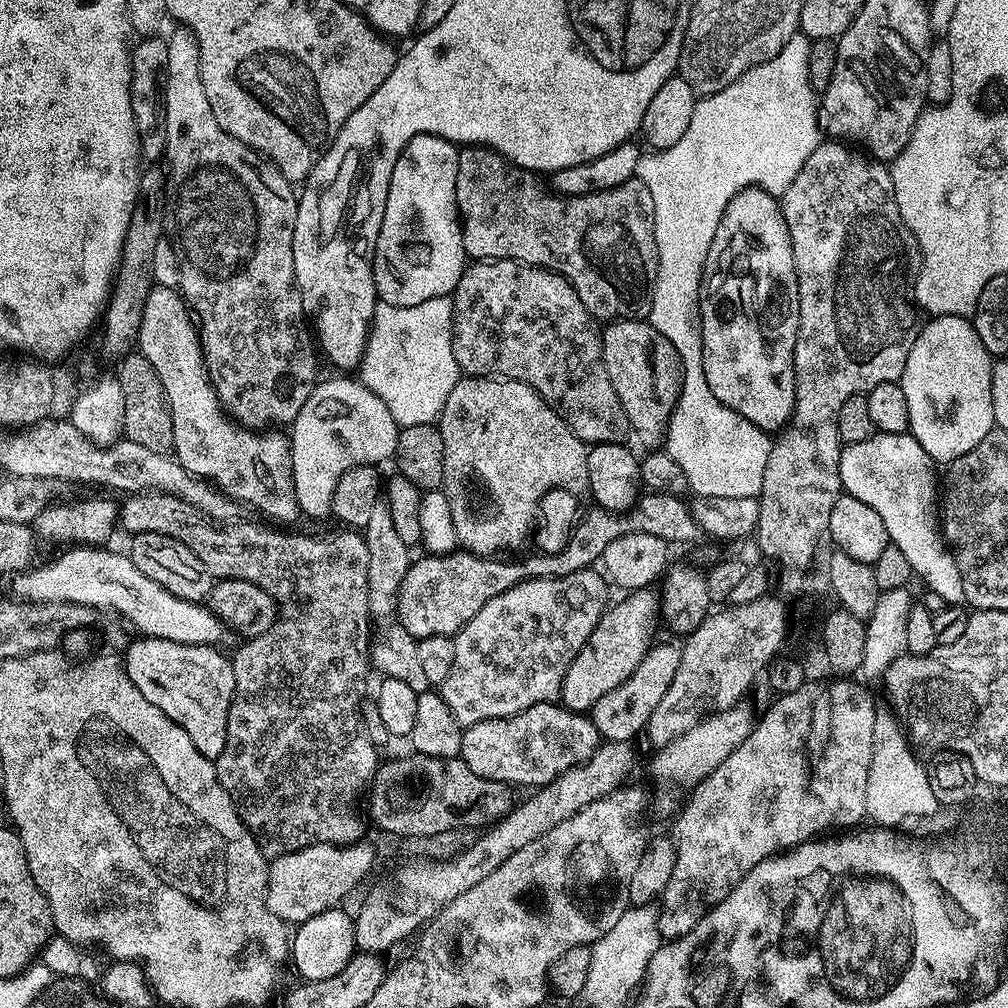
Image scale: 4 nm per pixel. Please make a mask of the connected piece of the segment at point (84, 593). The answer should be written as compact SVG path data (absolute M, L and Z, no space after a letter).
M72 546L64 551L68 550L53 564L27 573L26 596L29 601L58 600L112 609L129 623L131 621L140 631L137 633L157 640L216 646L226 635L224 623L203 603L183 600L170 594L170 590L158 586L158 582L146 578L146 574L134 566L131 555L107 552L109 549L104 546Z

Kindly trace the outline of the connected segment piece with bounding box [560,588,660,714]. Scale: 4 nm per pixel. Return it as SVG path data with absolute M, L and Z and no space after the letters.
M641 588L627 593L625 600L620 600L605 611L604 617L594 626L590 638L586 638L586 646L570 662L570 670L566 670L566 678L562 682L560 700L563 707L572 712L587 713L602 698L602 694L610 694L614 686L622 686L640 664L645 663L648 649L653 647L652 635L658 628L660 616L660 598L652 588Z

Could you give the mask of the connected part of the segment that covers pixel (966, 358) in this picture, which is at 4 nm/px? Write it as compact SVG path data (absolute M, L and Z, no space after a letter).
M938 316L919 329L916 341L906 358L906 370L900 375L899 385L906 394L906 407L910 410L910 434L932 456L933 461L951 462L962 454L974 450L986 434L994 430L994 402L992 401L993 353L978 338L971 319L963 316Z

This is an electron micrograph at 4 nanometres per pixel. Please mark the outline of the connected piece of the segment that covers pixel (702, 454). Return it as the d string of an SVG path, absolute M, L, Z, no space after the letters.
M797 34L790 38L790 42L786 42L786 46L782 46L782 50L778 54L774 54L774 58L770 58L766 62L762 62L758 66L754 66L750 70L746 70L746 74L742 74L742 78L738 78L734 81L733 84L730 86L726 86L722 89L718 94L714 94L713 96L705 96L703 98L697 99L695 101L695 108L693 113L690 114L690 122L689 126L686 128L686 132L682 134L682 138L674 145L670 146L669 149L664 151L653 151L650 155L644 154L641 155L640 161L638 162L638 170L636 171L636 176L641 182L644 183L646 186L646 190L650 190L650 198L654 198L654 234L656 235L656 249L658 250L658 266L660 267L659 270L656 271L656 285L654 286L654 302L650 306L650 314L648 315L648 323L654 326L654 330L658 330L658 334L662 334L662 338L666 338L670 341L670 343L674 346L674 350L678 350L678 354L680 355L680 366L684 369L684 381L680 383L680 397L678 398L678 402L676 403L676 409L672 412L672 417L670 418L670 422L668 423L668 434L666 437L666 451L670 454L670 458L674 458L674 462L678 462L678 466L682 466L682 470L686 474L686 478L688 479L688 486L691 491L695 493L697 497L702 496L714 496L720 498L750 498L751 496L759 497L760 491L762 490L762 474L766 470L766 458L770 458L770 450L772 449L772 440L770 439L769 433L764 432L758 426L754 426L754 422L750 422L746 418L742 418L742 414L738 414L734 410L730 410L726 407L722 402L718 402L718 398L714 398L714 390L710 390L710 386L706 382L706 374L704 373L704 367L702 366L702 330L700 329L700 297L702 295L702 281L704 279L704 263L706 262L706 258L708 257L708 251L710 250L710 242L714 238L714 234L718 230L718 222L722 218L722 214L726 210L726 206L730 201L734 199L738 195L741 190L744 188L749 188L751 186L755 186L758 188L764 188L767 190L770 195L775 196L777 198L783 197L784 191L788 189L790 186L790 182L794 182L794 178L798 174L798 170L802 170L802 162L806 162L806 158L810 158L810 154L816 147L819 146L822 142L822 116L821 113L818 111L818 93L812 89L812 83L810 82L810 70L808 69L808 55L810 54L810 46L812 45L812 41L808 39L807 36L803 34Z

